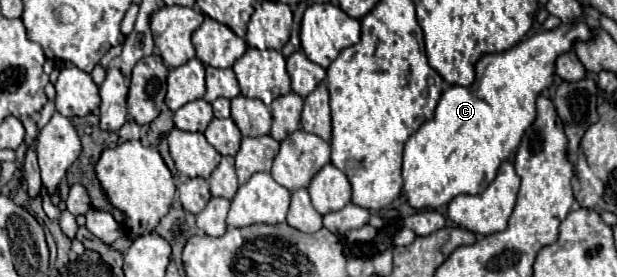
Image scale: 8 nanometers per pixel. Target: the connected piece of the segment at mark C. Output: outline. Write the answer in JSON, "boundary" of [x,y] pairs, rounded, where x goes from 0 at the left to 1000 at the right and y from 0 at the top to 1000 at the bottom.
{"boundary":[[[950,69],[911,83],[904,105],[869,119],[817,191],[784,199],[771,227],[771,292],[762,314],[726,314],[703,430],[687,444],[655,531],[655,697],[671,762],[713,755],[739,704],[775,704],[797,661],[810,588],[843,523],[849,473],[869,430],[869,350],[895,300],[898,220],[934,141],[956,141]]]}

